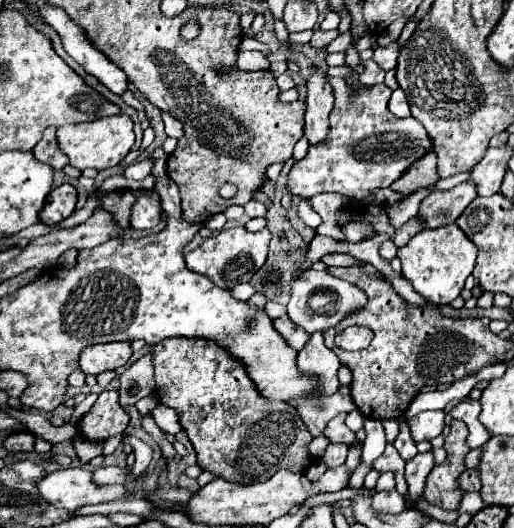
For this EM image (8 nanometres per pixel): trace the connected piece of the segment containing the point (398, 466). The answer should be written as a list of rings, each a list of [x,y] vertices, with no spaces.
[[[387,444],[382,456],[374,461],[372,467],[383,473],[383,471],[392,471],[395,473],[396,490],[402,495],[407,494],[407,484],[405,480],[406,462],[400,457],[396,448],[392,444]]]

